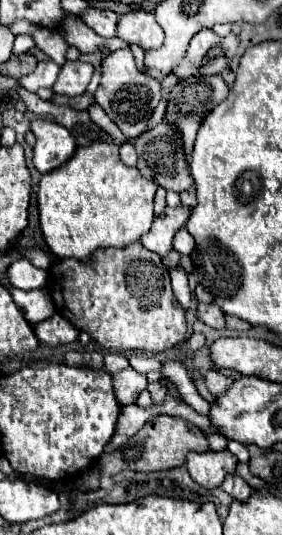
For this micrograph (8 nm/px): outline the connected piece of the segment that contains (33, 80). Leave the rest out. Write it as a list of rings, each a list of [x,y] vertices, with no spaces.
[[[51,60],[39,62],[39,66],[31,74],[23,76],[19,80],[19,84],[31,92],[37,92],[39,88],[51,88],[55,84],[57,74],[59,74],[59,66],[55,62],[51,62]]]

